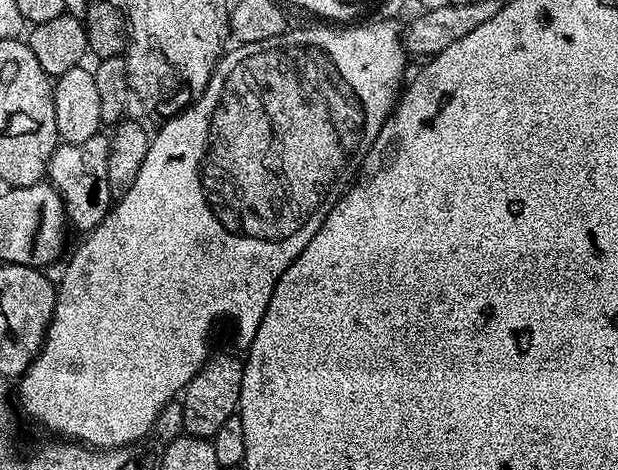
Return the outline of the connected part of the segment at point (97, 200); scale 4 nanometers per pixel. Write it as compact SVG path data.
M97 134L94 138L86 138L86 142L82 142L81 144L60 142L57 143L54 154L48 163L47 179L50 181L52 187L58 190L58 194L62 198L64 213L68 215L69 225L73 229L77 228L80 234L87 234L92 229L97 228L108 217L108 210L114 203L110 186L104 179L104 168L108 164L109 143L109 137L104 134Z

